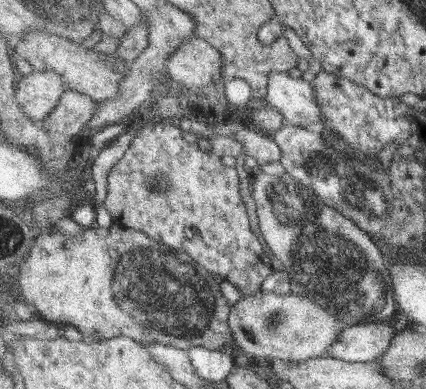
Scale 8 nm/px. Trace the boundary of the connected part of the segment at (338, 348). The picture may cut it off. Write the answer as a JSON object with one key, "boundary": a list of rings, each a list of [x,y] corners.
{"boundary":[[[388,320],[377,321],[374,323],[359,323],[358,325],[347,326],[340,336],[338,342],[334,342],[334,346],[327,356],[338,358],[347,362],[371,362],[382,358],[382,356],[391,348],[392,342],[399,328],[404,323],[394,324]]]}

